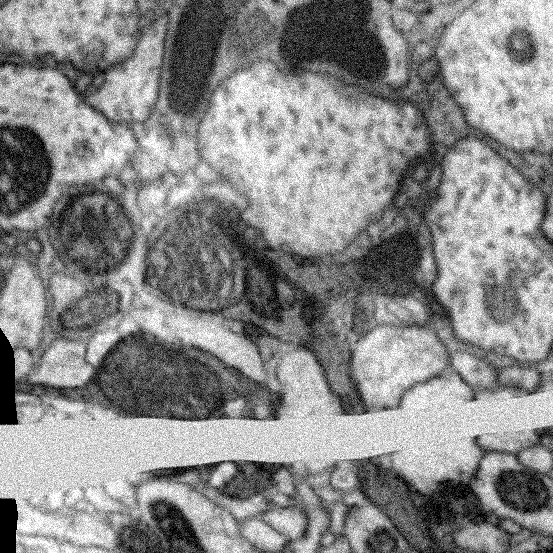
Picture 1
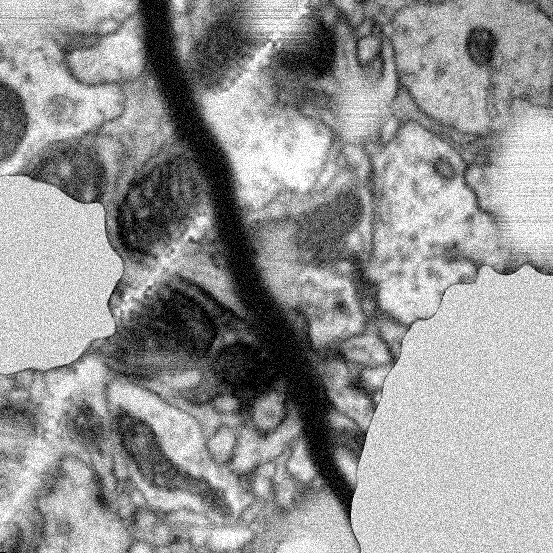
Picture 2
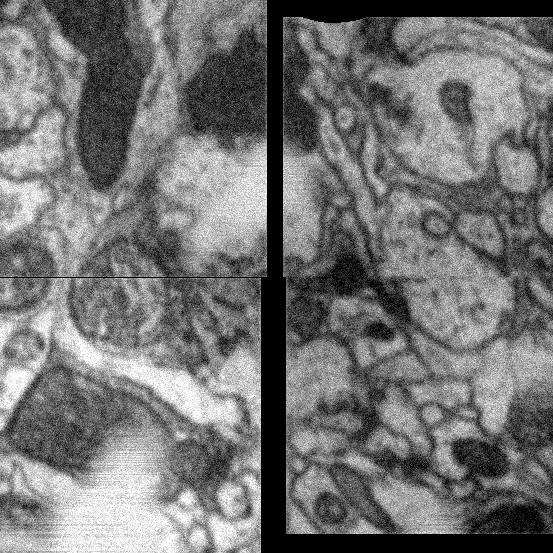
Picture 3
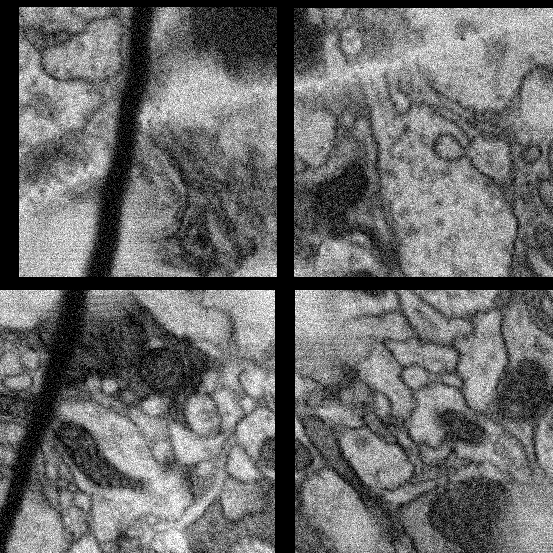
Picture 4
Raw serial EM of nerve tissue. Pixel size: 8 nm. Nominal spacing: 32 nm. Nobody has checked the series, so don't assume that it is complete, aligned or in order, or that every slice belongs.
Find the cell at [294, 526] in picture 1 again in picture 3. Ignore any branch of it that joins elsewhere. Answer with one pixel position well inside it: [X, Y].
[232, 498]

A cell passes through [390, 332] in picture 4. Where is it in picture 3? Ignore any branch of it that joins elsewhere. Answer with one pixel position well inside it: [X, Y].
[407, 367]

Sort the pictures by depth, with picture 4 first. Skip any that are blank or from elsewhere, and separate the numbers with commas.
4, 3, 2, 1

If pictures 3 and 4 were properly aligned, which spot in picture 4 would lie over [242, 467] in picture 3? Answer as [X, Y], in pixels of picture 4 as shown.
[216, 383]

